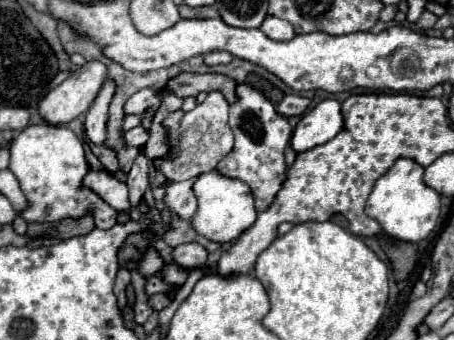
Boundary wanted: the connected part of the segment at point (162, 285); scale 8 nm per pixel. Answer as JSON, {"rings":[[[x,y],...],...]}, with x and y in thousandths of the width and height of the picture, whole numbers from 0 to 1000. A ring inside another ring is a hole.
{"rings":[[[333,812],[324,824],[324,865],[370,862],[379,850],[392,853],[394,847],[368,838],[350,812]]]}

